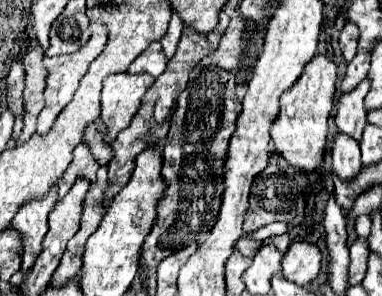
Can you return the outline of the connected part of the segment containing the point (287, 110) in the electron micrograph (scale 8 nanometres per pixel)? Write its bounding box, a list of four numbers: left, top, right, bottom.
[271,55,337,173]

